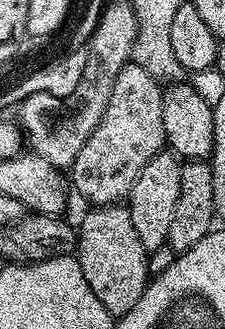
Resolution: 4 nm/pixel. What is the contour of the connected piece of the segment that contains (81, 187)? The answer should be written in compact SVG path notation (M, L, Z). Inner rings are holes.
M128 62L115 77L107 109L91 137L79 149L71 168L71 187L89 205L117 205L128 200L143 165L166 146L163 87L138 63Z

